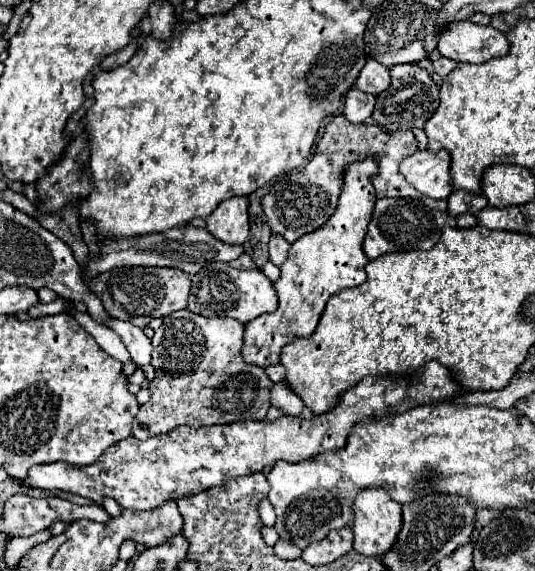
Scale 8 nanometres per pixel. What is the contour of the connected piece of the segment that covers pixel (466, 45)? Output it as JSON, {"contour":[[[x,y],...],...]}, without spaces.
{"contour":[[[469,20],[451,24],[437,44],[441,56],[455,62],[481,64],[509,52],[509,42],[503,32],[491,26],[479,26]]]}

